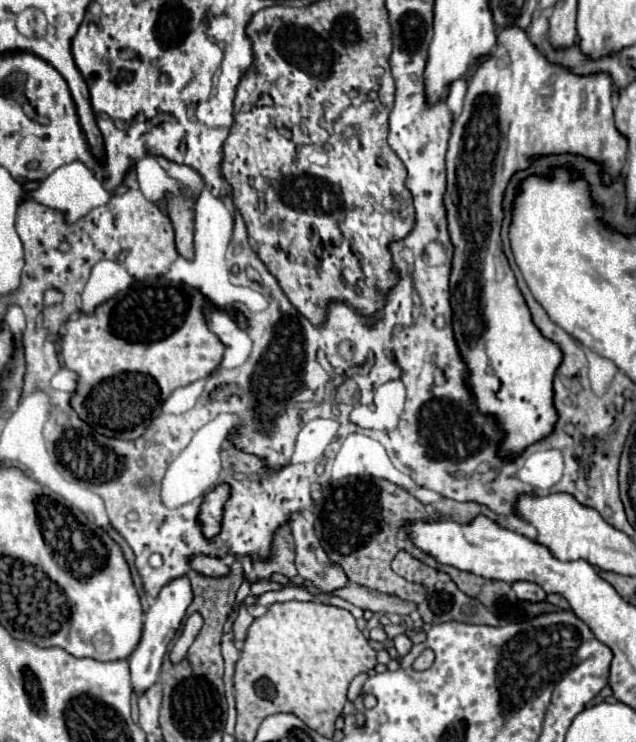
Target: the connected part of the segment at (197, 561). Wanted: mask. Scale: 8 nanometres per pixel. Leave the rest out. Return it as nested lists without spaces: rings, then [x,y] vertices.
[[[191,556],[189,558],[189,566],[195,570],[195,572],[201,572],[201,574],[207,574],[207,576],[225,576],[229,572],[227,564],[215,556]]]

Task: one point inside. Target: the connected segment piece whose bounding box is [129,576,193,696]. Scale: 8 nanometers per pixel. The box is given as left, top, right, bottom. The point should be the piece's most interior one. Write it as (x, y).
(162, 621)

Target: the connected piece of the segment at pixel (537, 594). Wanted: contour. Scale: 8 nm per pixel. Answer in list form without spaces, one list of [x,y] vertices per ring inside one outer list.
[[[515,582],[513,590],[515,590],[519,600],[529,600],[529,602],[541,602],[547,596],[545,590],[533,582]]]

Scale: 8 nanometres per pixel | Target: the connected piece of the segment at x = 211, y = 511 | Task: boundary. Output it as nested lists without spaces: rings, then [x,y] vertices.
[[[227,482],[215,486],[211,492],[205,494],[197,522],[201,524],[201,532],[207,540],[213,540],[213,536],[221,532],[221,516],[223,516],[225,500],[229,500],[229,496],[231,496],[231,486]]]

